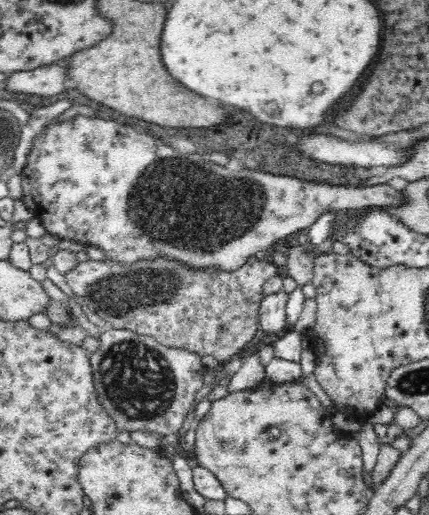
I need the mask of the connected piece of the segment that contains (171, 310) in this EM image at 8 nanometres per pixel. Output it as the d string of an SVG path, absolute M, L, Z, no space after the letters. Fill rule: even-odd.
M254 256L236 272L214 275L191 274L186 267L166 259L128 266L87 258L66 274L66 281L114 329L145 334L174 348L188 348L201 357L210 354L221 362L238 354L256 334L256 310L263 299L260 288L276 272L275 265Z

